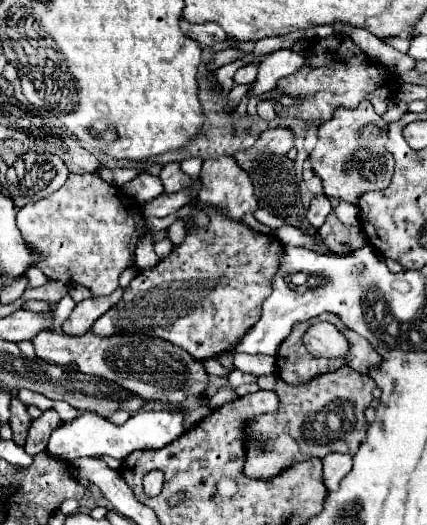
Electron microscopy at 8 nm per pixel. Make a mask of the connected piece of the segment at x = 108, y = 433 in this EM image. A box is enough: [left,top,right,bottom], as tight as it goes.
[46,409,186,461]

